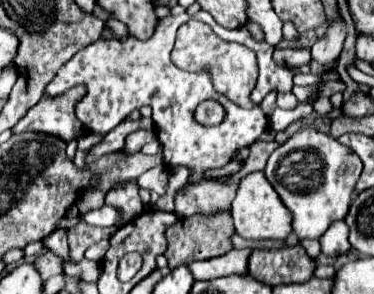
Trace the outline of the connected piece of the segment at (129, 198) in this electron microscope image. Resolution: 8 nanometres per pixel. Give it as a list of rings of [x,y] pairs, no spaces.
[[[136,181],[122,183],[122,185],[116,185],[116,189],[110,189],[110,193],[106,195],[106,203],[118,207],[122,211],[126,223],[144,211],[140,195],[138,195]]]

